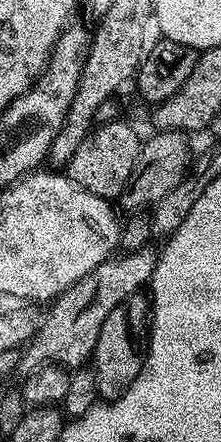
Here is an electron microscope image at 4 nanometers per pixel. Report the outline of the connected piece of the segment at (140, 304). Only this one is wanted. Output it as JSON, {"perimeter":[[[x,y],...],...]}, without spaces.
{"perimeter":[[[136,292],[117,305],[108,314],[108,319],[104,319],[92,358],[92,372],[98,384],[97,396],[103,402],[122,397],[124,391],[132,387],[136,375],[140,375],[144,350],[148,344],[148,318],[151,312],[151,302],[141,292]]]}

